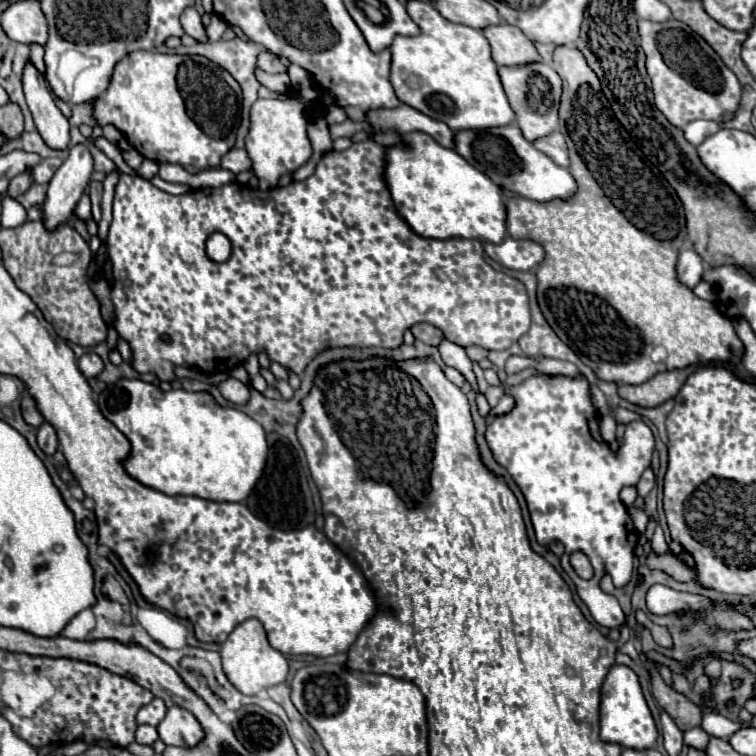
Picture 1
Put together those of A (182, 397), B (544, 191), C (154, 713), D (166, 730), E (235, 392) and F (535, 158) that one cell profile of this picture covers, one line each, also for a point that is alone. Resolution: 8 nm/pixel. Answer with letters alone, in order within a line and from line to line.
A
B F
C
D
E

